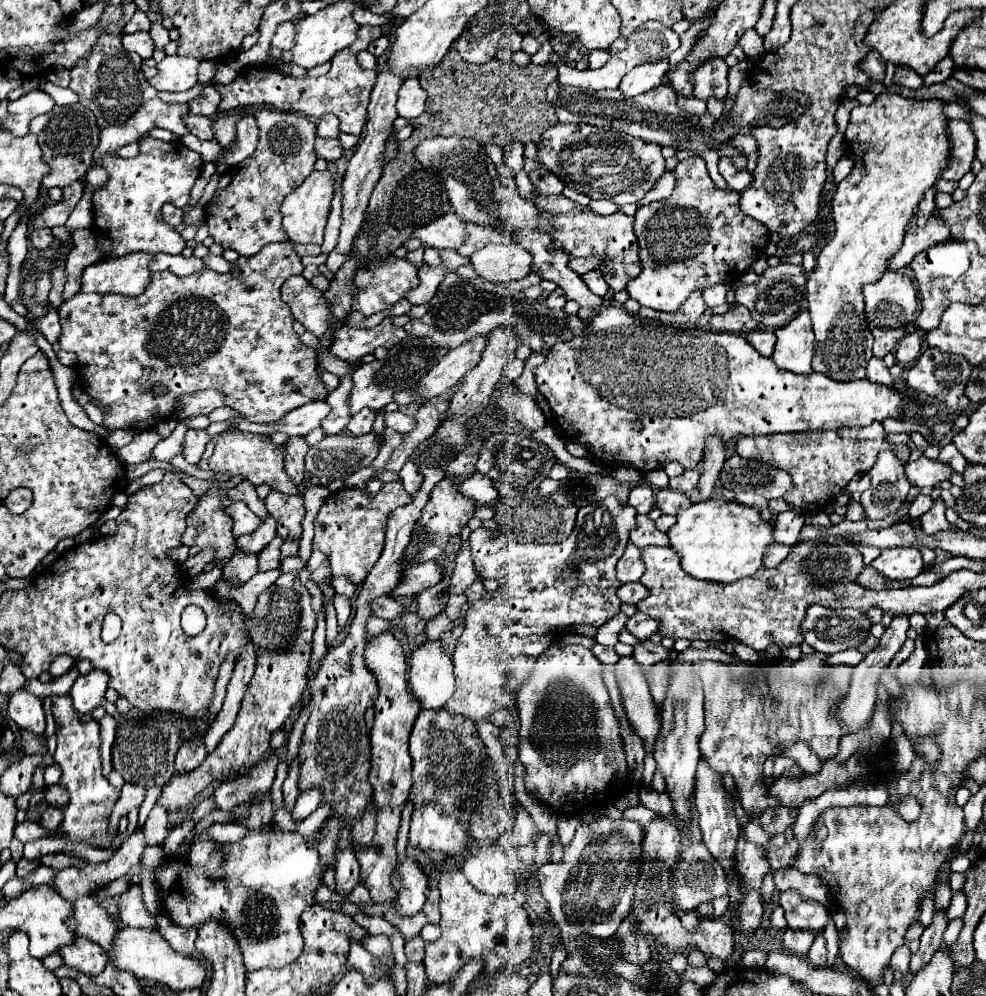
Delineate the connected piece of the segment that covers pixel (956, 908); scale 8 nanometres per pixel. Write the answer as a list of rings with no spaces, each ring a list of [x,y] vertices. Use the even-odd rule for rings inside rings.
[[[960,891],[960,893],[956,893],[952,897],[952,903],[950,903],[948,911],[946,911],[946,917],[948,917],[948,921],[952,921],[952,919],[962,917],[964,911],[966,911],[966,895]]]

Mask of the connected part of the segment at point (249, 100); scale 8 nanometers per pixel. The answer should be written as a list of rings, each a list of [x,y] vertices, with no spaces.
[[[360,27],[358,39],[348,47],[338,51],[330,61],[332,67],[326,75],[310,79],[310,77],[286,77],[274,69],[266,67],[246,67],[238,73],[238,77],[228,85],[216,85],[216,91],[222,95],[222,101],[218,105],[220,113],[228,113],[236,107],[250,107],[250,105],[270,105],[274,109],[282,111],[294,111],[304,113],[308,117],[320,119],[326,113],[332,113],[340,119],[340,131],[360,135],[362,127],[366,125],[366,105],[370,99],[370,91],[376,83],[376,71],[366,71],[356,63],[356,53],[366,49],[372,41],[376,41],[382,35],[380,27]]]

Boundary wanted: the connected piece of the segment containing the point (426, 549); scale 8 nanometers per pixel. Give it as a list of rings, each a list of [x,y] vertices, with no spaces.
[[[444,477],[440,483],[436,483],[436,487],[430,493],[428,503],[422,509],[422,517],[416,521],[416,527],[412,531],[412,541],[404,553],[404,561],[406,563],[426,563],[442,555],[450,535],[460,535],[462,527],[472,519],[474,507],[476,507],[474,501],[466,499],[466,495],[458,491],[458,485],[450,477]]]

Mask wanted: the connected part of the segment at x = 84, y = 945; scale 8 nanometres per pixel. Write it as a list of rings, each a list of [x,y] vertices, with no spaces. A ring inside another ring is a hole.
[[[76,937],[74,945],[62,947],[60,957],[64,959],[64,965],[74,967],[86,975],[102,973],[102,969],[108,963],[106,951],[86,937]]]

